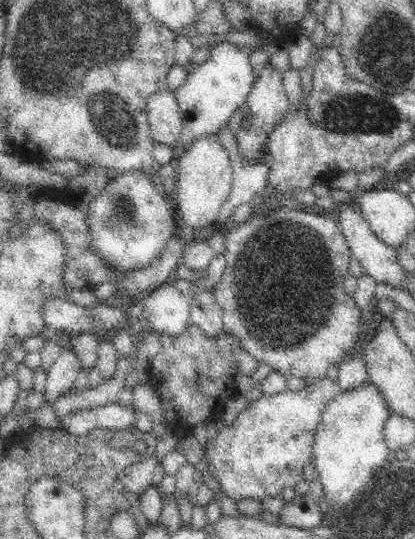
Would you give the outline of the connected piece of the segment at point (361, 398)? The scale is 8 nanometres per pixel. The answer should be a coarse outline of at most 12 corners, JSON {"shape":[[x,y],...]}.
{"shape":[[368,380],[324,410],[314,475],[329,509],[392,458],[389,408]]}

